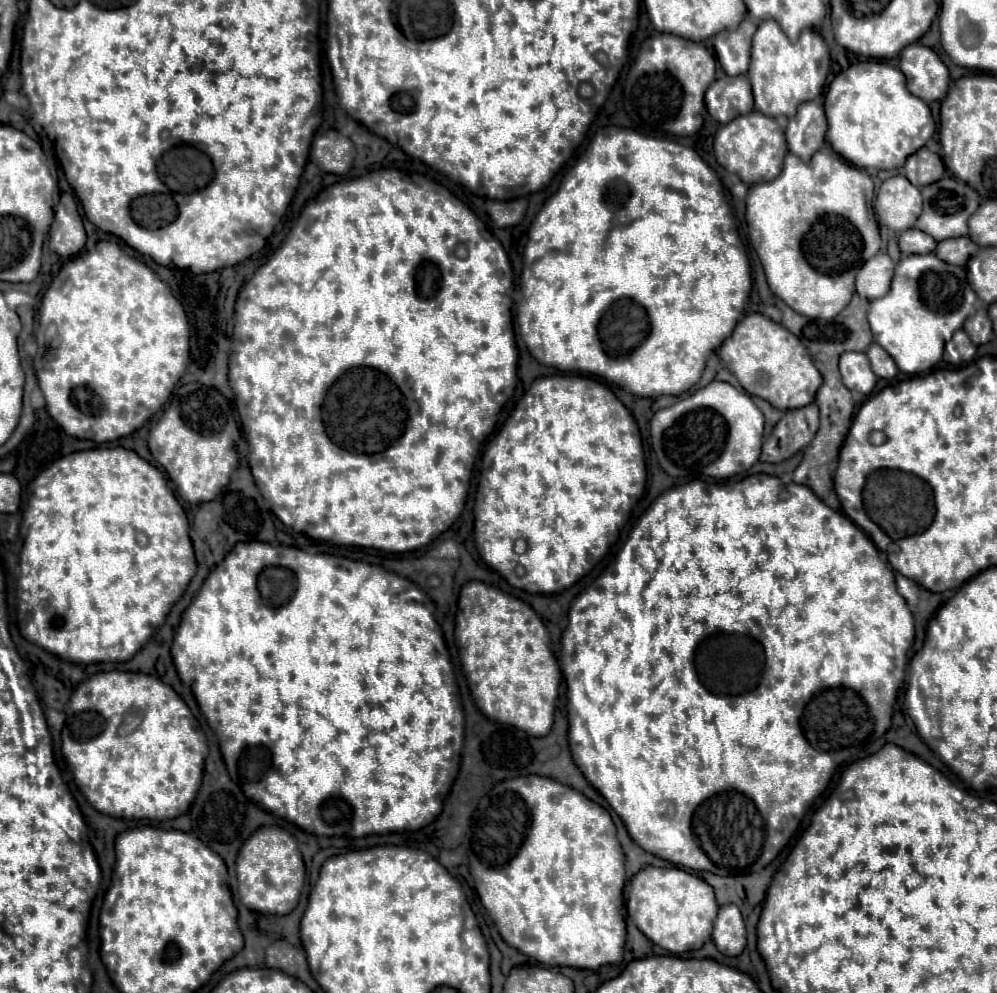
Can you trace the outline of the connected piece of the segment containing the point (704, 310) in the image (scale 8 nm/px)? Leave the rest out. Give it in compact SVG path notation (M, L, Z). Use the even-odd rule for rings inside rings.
M611 125L597 131L581 159L569 169L559 191L545 202L529 229L520 283L523 302L517 311L517 321L527 349L543 365L603 377L605 381L615 383L637 397L683 395L701 379L707 357L719 349L719 345L731 335L733 327L743 317L743 309L751 295L751 285L749 259L739 239L731 217L731 207L725 201L725 191L717 173L691 147L685 147L673 139L647 137L633 129Z

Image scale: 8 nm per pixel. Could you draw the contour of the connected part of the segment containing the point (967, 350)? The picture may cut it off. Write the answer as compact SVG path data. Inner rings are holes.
M963 329L957 330L946 344L943 360L953 366L966 364L974 360L977 347Z

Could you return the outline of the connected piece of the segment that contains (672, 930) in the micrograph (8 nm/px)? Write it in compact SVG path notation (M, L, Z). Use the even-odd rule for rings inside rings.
M645 867L631 879L627 913L635 925L659 947L681 955L701 949L711 939L713 921L717 917L715 891L703 879L677 867Z

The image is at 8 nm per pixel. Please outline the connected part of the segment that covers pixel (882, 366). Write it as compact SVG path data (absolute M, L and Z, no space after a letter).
M873 343L867 349L867 357L871 361L871 369L875 371L875 375L883 377L883 379L893 379L897 375L897 365L895 361L889 357L889 353L885 349L881 349L877 343Z

